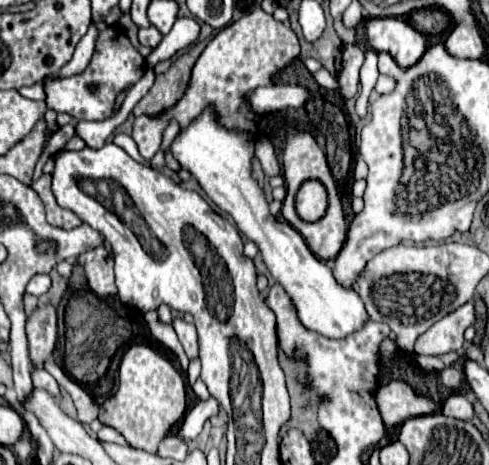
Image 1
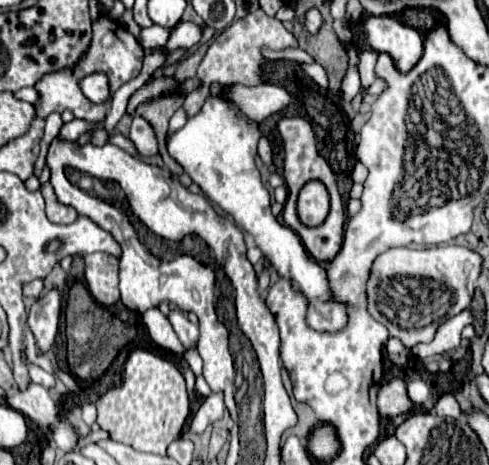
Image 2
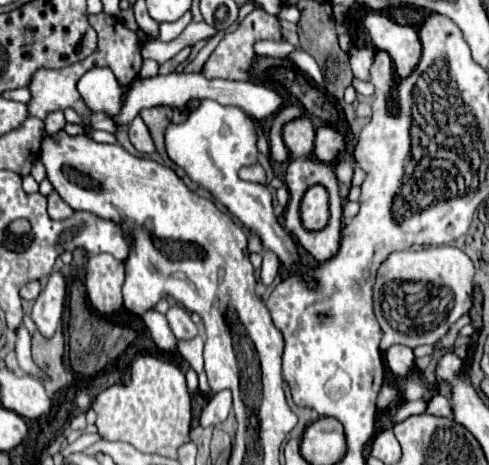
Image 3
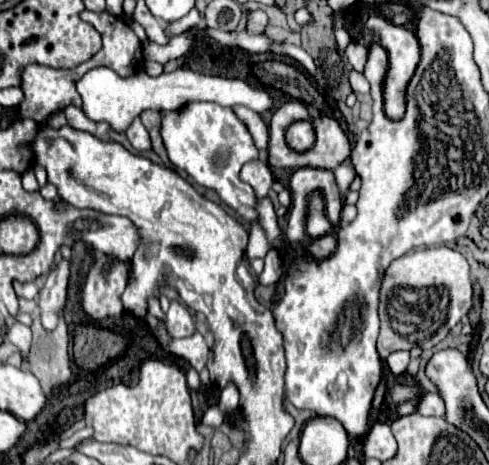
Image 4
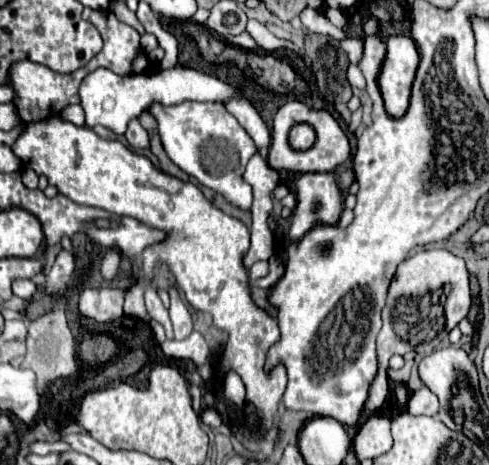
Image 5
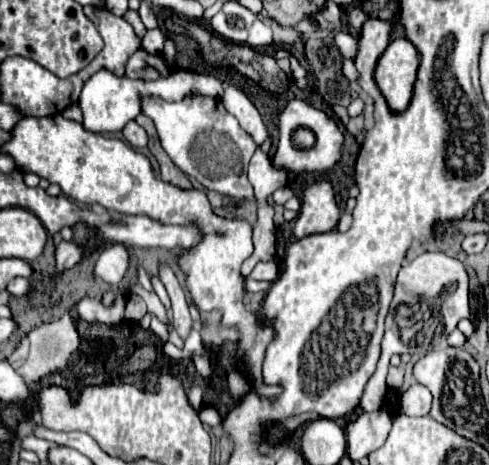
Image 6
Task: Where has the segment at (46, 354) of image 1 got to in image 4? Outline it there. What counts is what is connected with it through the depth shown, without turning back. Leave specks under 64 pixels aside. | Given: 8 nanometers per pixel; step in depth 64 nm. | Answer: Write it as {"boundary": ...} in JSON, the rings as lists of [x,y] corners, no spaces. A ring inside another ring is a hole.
{"boundary":[[[62,260],[46,278],[44,288],[38,294],[38,310],[40,320],[46,330],[54,330],[58,324],[58,314],[66,302],[66,290],[68,290],[68,274],[70,264],[68,260]]]}

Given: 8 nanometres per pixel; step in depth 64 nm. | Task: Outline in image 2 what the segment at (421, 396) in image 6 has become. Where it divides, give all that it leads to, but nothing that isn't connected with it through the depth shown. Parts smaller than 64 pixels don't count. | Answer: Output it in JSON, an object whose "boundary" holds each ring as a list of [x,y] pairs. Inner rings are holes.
{"boundary":[[[452,394],[442,396],[442,398],[436,402],[436,406],[432,408],[432,412],[438,414],[438,416],[450,416],[450,418],[462,418],[462,416],[464,416],[464,410],[462,410],[460,402],[458,402]]]}

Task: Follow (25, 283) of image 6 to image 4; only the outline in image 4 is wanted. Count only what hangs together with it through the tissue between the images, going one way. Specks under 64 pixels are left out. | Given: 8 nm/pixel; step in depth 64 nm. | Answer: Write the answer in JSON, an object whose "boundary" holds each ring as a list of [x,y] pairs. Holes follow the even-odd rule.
{"boundary":[[[16,282],[16,284],[14,284],[14,290],[16,290],[16,294],[18,294],[20,298],[32,300],[32,298],[36,298],[36,294],[38,294],[38,290],[40,290],[40,288],[38,288],[34,282],[26,282],[26,284]]]}

